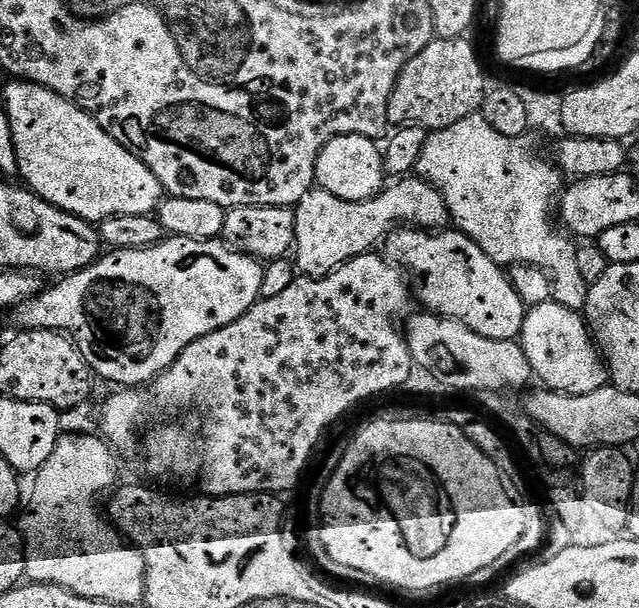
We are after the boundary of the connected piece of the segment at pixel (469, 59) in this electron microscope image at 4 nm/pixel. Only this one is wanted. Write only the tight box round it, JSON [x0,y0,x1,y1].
[388,36,488,132]

